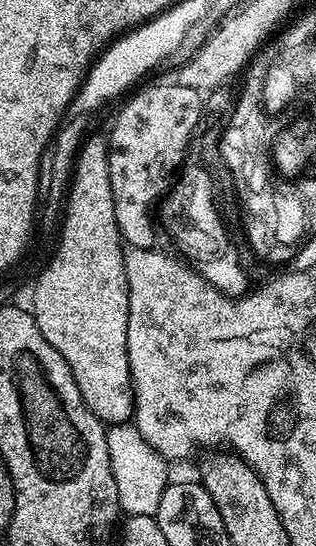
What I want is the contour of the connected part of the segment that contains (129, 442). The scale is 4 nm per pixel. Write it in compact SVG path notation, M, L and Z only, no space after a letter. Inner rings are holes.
M130 422L116 423L106 428L109 465L113 469L113 481L117 481L119 506L128 516L152 515L161 505L161 493L165 493L169 482L168 460L160 458L155 450L141 437L139 430Z

